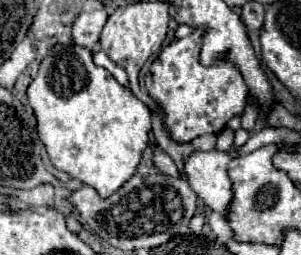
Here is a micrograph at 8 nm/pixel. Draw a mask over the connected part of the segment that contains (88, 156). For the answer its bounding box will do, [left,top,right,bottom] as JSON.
[26,44,152,198]

